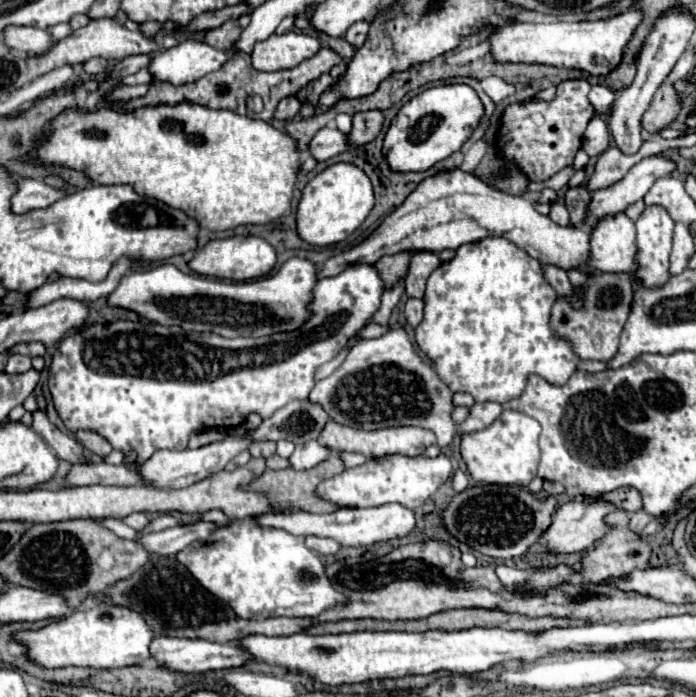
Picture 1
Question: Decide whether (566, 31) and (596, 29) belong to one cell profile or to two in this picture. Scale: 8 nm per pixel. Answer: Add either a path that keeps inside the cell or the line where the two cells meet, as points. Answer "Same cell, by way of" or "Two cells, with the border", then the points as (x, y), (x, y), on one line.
Same cell, by way of (582, 42)

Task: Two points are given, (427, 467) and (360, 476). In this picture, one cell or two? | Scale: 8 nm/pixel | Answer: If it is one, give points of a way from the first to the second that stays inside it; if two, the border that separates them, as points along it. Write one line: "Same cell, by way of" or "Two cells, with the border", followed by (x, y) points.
Same cell, by way of (398, 477), (389, 486), (367, 482)

